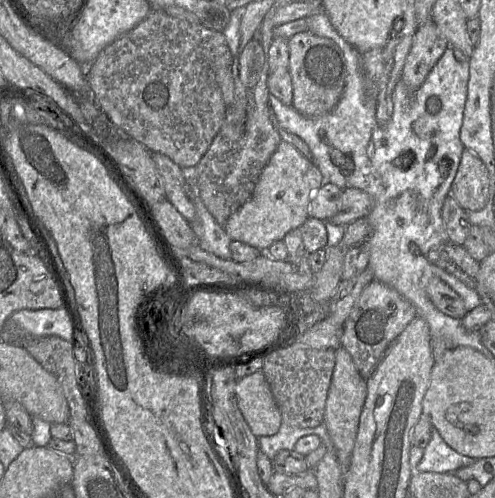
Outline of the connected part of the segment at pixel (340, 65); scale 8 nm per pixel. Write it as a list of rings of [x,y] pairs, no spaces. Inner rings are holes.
[[[304,31],[288,40],[289,72],[293,86],[293,108],[306,118],[318,118],[331,112],[345,88],[348,68],[341,48],[331,39]]]

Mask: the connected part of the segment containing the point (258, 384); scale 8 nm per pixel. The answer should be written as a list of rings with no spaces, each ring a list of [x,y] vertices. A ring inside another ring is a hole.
[[[262,370],[238,379],[235,394],[238,408],[257,438],[278,432],[281,412]]]

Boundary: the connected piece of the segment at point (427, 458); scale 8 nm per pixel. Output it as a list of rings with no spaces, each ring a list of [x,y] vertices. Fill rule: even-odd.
[[[432,427],[431,439],[424,448],[424,454],[416,466],[416,471],[454,472],[476,460],[478,459],[463,455],[450,447],[441,437],[439,431]]]

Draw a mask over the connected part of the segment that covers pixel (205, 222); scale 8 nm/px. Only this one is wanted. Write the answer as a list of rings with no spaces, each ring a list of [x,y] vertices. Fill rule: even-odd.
[[[196,166],[183,167],[181,171],[193,194],[196,215],[194,220],[190,222],[190,226],[197,238],[198,245],[204,251],[219,258],[232,259],[230,251],[232,239],[224,227],[217,223],[201,200]]]

